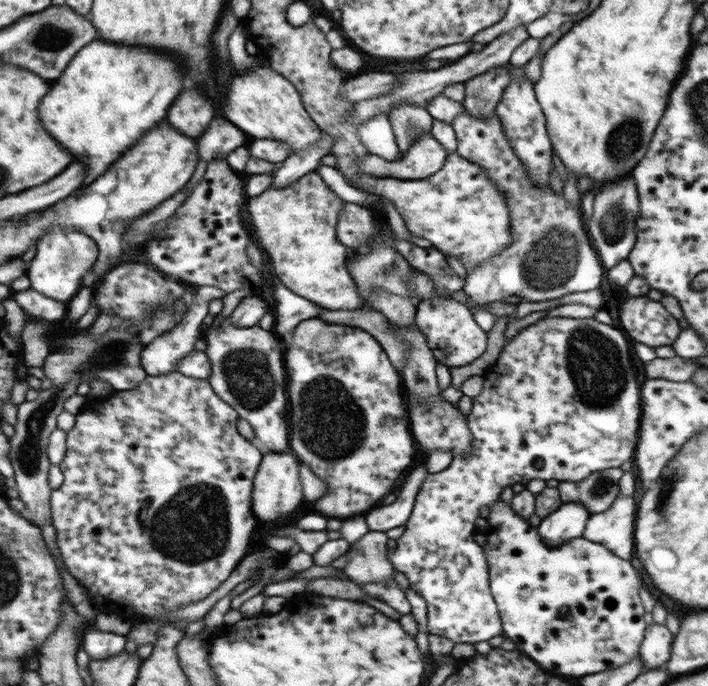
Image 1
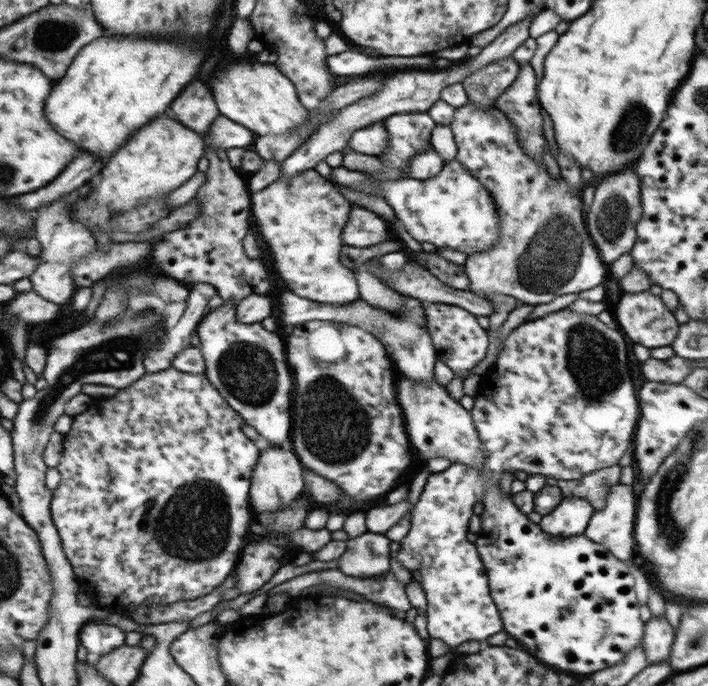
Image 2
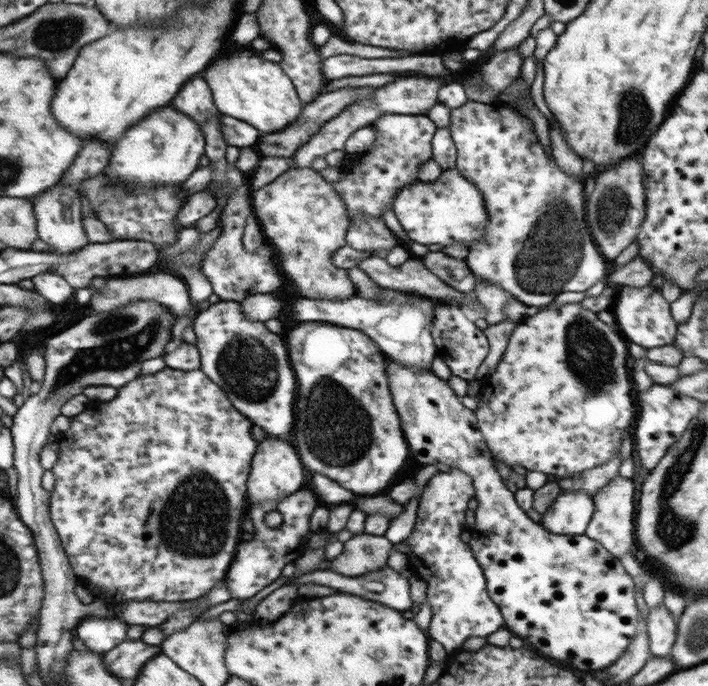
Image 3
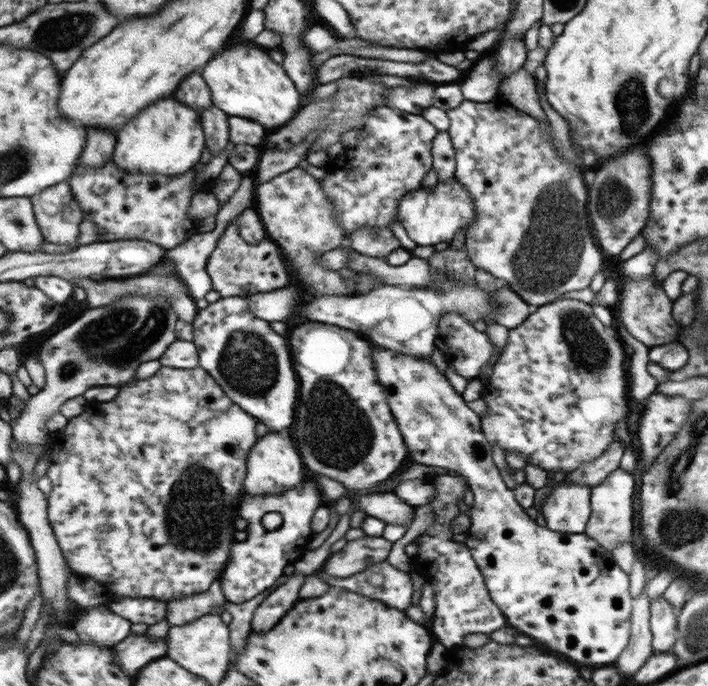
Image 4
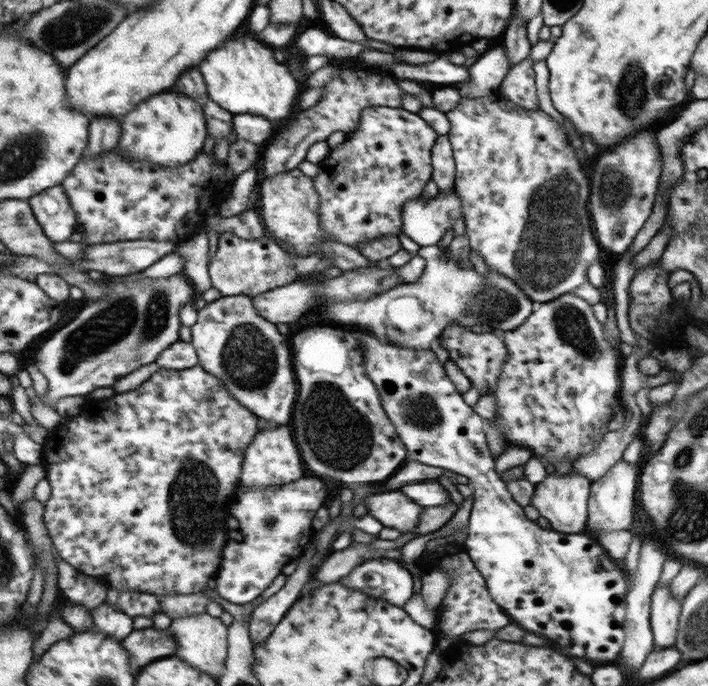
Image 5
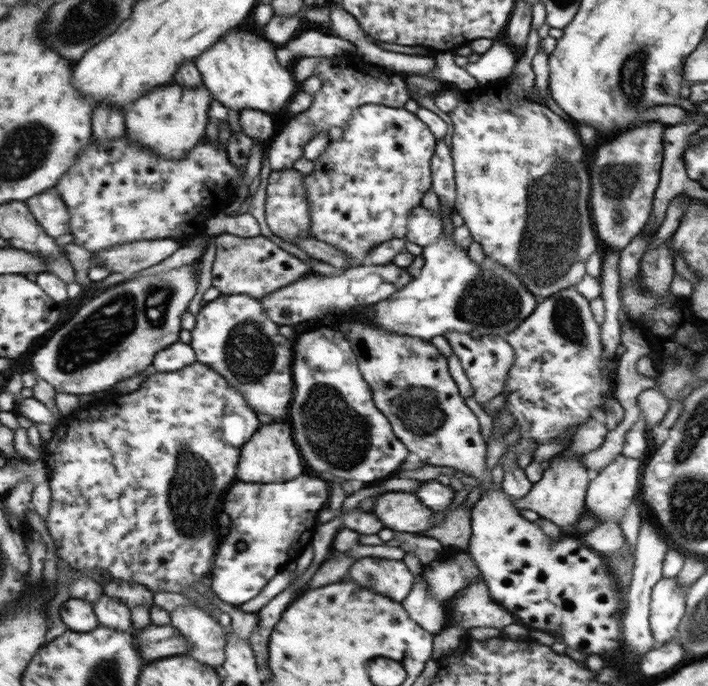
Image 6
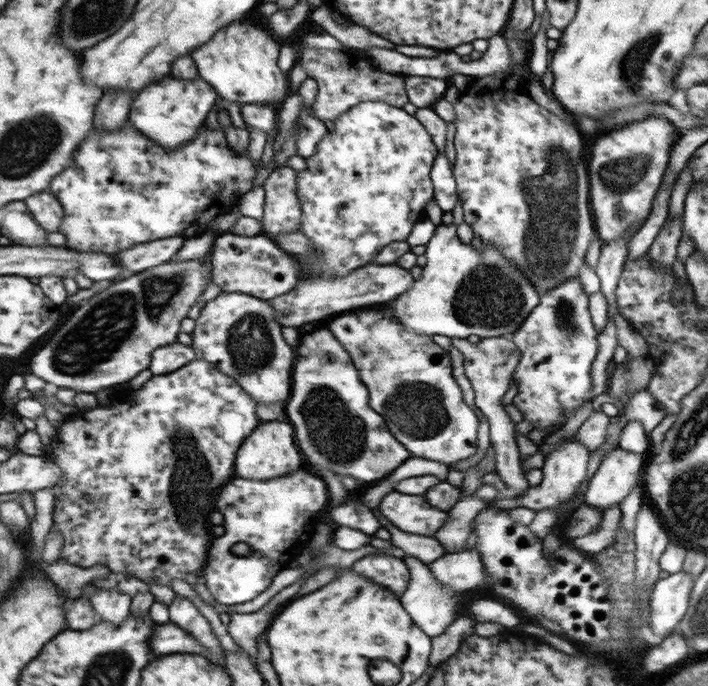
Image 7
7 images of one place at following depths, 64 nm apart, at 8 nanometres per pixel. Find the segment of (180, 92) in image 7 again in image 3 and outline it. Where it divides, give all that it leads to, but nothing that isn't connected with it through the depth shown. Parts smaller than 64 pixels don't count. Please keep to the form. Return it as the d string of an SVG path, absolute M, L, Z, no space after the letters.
M163 106L127 130L123 140L115 146L105 172L112 180L112 191L116 195L134 195L143 189L183 185L200 167L203 156L206 156L206 135L199 123L173 106Z

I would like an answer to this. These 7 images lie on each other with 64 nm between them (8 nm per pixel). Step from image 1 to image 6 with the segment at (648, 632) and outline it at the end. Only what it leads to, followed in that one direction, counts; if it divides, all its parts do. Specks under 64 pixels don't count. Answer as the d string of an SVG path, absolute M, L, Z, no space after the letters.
M661 577L650 590L648 625L657 645L676 636L684 613L687 587L677 584L677 577Z

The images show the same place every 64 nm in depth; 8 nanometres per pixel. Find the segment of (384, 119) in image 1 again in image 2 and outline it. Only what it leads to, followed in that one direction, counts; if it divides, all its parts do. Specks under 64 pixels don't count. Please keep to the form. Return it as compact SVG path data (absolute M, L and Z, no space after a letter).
M382 120L351 133L346 144L353 152L373 157L381 154L387 148L387 131L383 128Z

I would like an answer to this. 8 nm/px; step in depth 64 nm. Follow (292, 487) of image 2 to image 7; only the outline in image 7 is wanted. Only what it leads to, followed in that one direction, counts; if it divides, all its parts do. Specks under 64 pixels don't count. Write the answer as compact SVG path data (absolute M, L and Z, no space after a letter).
M258 421L258 426L249 437L245 438L235 453L235 474L241 478L267 480L275 477L282 477L294 473L300 468L301 456L293 440L293 428L287 422L279 421Z

